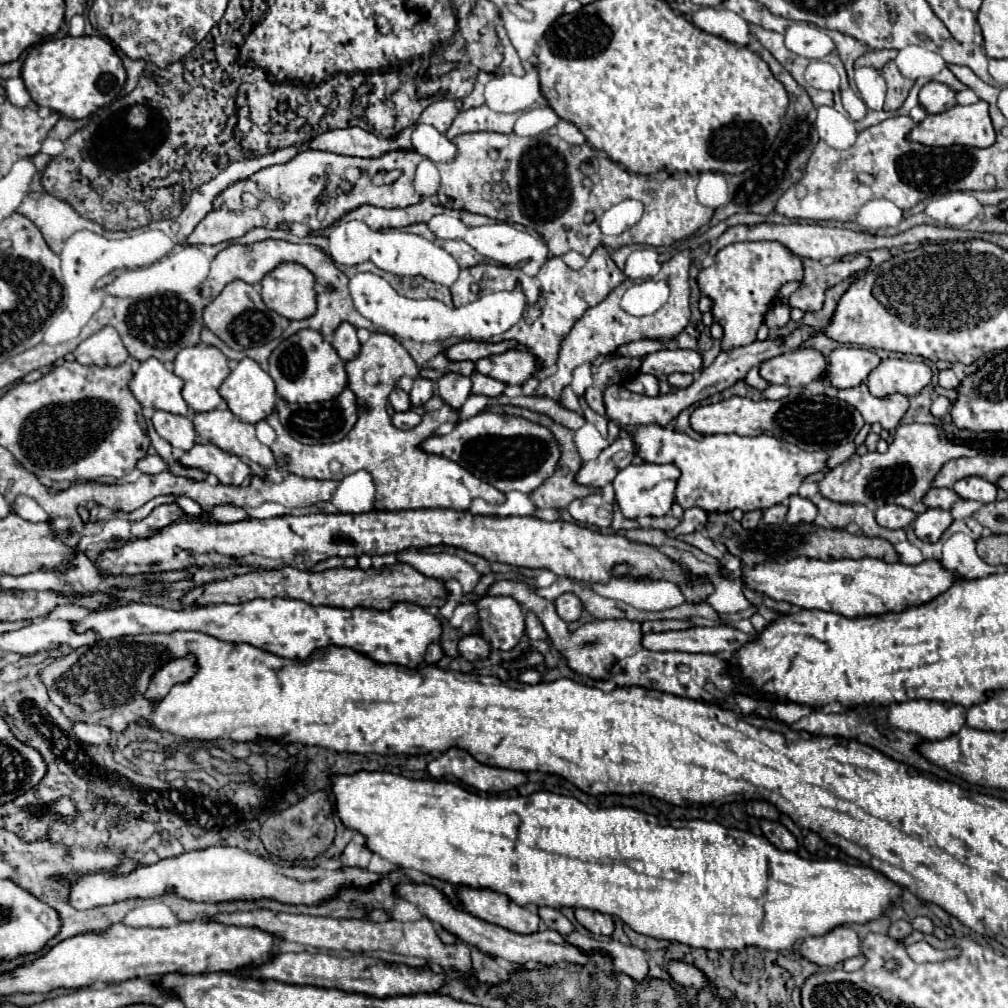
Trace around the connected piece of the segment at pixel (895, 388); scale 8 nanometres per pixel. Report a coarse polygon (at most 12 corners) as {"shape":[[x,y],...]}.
{"shape":[[888,358],[868,376],[878,398],[916,396],[932,380],[926,362]]}

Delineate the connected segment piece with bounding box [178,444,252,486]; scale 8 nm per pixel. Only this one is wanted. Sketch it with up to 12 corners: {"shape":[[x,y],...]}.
{"shape":[[194,444],[178,462],[242,486],[252,470],[214,444]]}

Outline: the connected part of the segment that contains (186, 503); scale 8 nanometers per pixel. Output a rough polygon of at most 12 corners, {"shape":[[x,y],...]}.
{"shape":[[178,498],[176,502],[188,516],[206,518],[196,502],[190,498]]}

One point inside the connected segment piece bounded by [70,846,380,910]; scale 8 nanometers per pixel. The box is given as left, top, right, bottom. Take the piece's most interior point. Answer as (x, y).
(217, 874)

